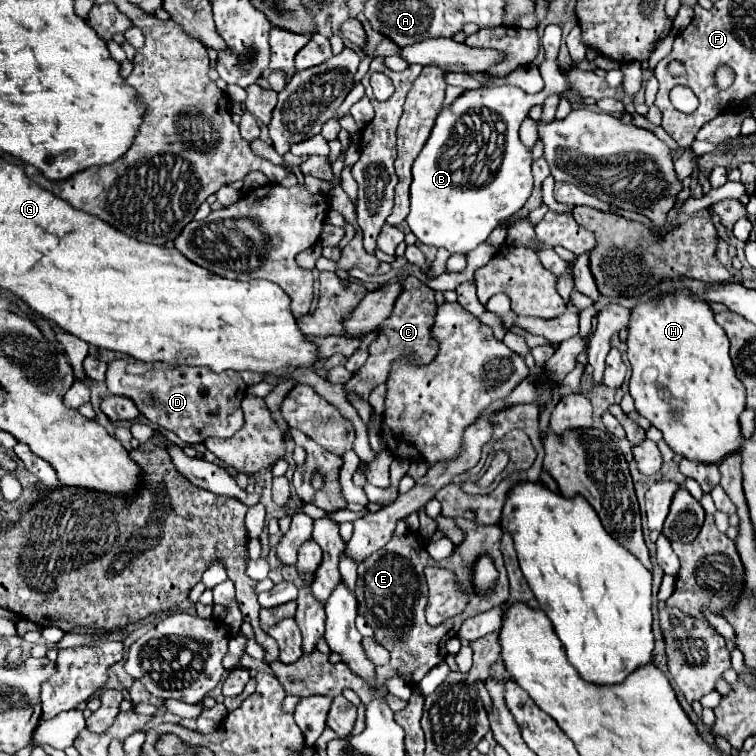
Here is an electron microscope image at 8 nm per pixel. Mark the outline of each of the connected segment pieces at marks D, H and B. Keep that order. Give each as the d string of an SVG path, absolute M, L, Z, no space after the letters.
M130 358L108 364L106 384L112 394L128 396L152 424L174 432L186 444L200 444L210 436L230 438L244 424L240 408L246 384L238 372L210 372L210 368L172 364L144 364L142 374L132 374Z
M682 288L682 290L676 290L676 292L666 292L666 294L660 294L658 298L652 298L652 300L646 300L646 302L640 302L632 308L630 312L630 324L628 324L628 362L632 366L632 376L630 376L630 394L634 398L634 404L636 404L636 410L648 418L652 422L652 426L656 426L662 434L664 434L664 440L668 442L668 446L676 452L676 454L682 454L690 460L698 460L698 462L708 462L708 464L718 464L726 454L730 452L736 452L740 450L740 424L738 424L738 416L740 412L744 410L744 398L746 398L746 390L744 390L744 384L736 378L736 372L732 368L732 360L728 356L728 348L730 348L730 342L724 334L724 330L714 322L714 312L710 308L710 304L706 300L696 300L694 298L694 292L690 288Z
M548 24L542 32L540 44L544 46L545 61L539 66L545 86L538 94L526 94L516 86L486 86L480 90L468 90L466 96L458 98L450 108L442 108L438 114L438 120L434 124L434 130L420 150L418 158L412 166L412 186L410 186L410 214L406 218L410 230L414 236L428 246L446 248L450 254L454 252L470 252L486 238L490 232L506 218L516 214L532 192L532 154L522 146L518 138L518 128L522 120L528 116L528 110L534 104L542 104L550 94L562 94L570 90L570 82L566 74L556 64L558 48L562 40L562 28L556 24Z

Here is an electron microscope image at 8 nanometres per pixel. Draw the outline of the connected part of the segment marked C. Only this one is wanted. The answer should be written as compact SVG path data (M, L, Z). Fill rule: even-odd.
M408 276L402 280L404 290L400 294L400 298L394 304L392 314L388 316L388 320L384 320L384 324L380 326L380 334L378 338L370 344L370 358L366 360L366 364L344 384L344 392L346 396L356 394L360 396L364 402L368 402L370 392L386 382L386 376L390 372L390 364L392 360L396 360L402 354L416 354L416 362L430 362L436 356L436 340L430 336L430 328L434 324L434 316L436 316L436 300L434 300L434 290L428 288L424 282L420 282L414 276Z

